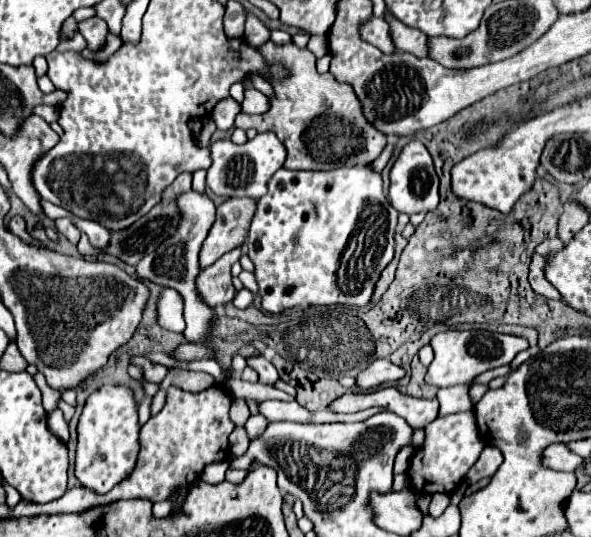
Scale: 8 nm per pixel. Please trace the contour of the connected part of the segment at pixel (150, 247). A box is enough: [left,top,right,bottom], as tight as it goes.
[77,173,191,265]

